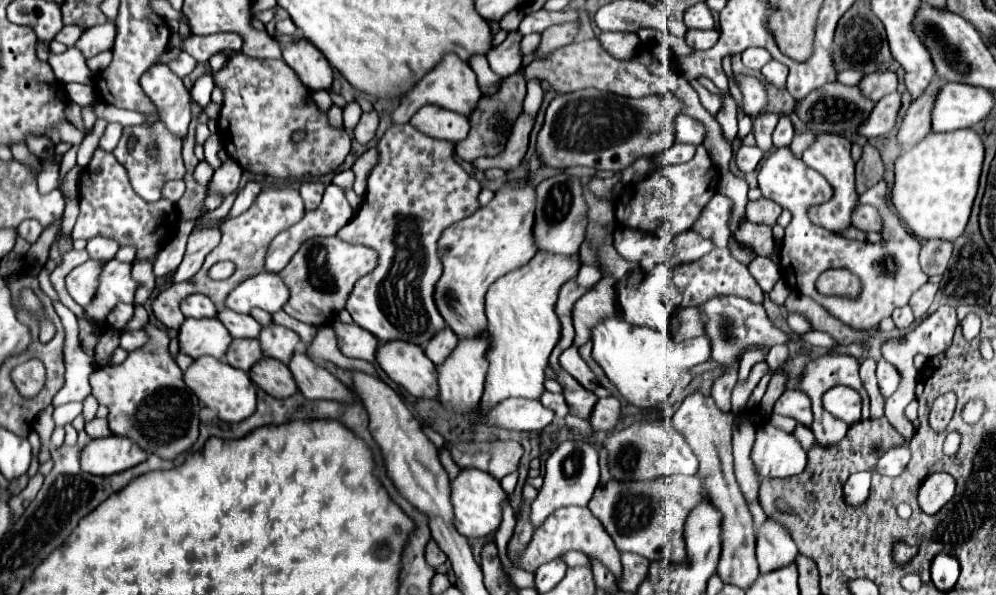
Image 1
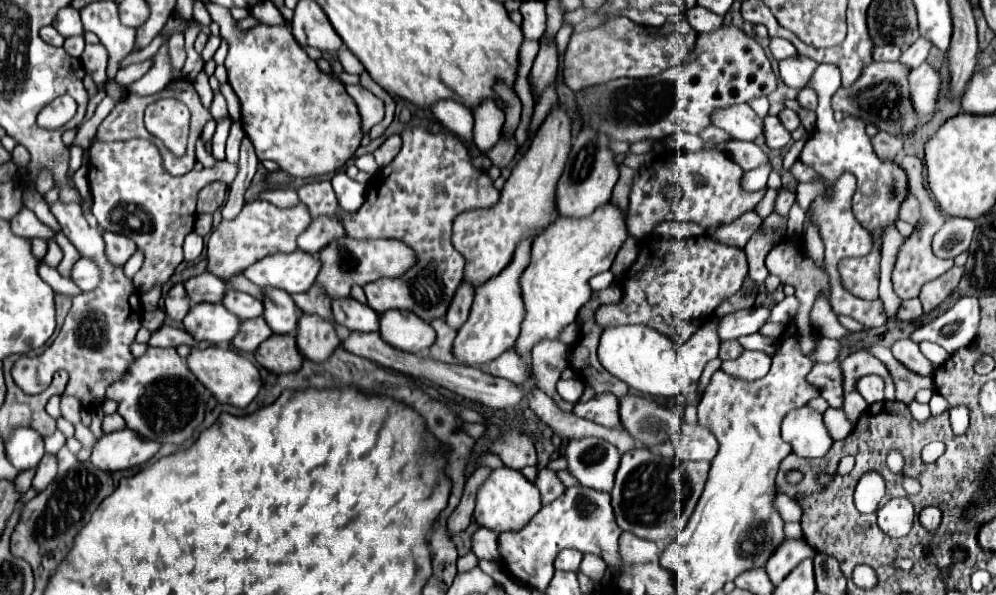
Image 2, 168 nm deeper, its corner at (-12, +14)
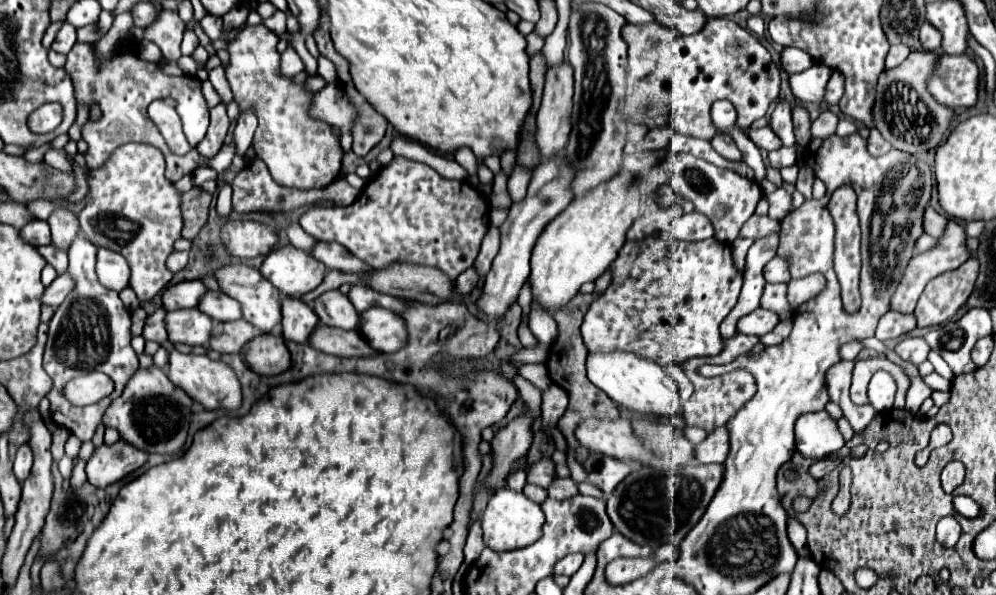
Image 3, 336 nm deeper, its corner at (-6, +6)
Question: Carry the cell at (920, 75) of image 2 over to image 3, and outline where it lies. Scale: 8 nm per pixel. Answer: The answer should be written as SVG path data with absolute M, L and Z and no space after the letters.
M968 54L940 58L934 76L928 82L928 90L934 98L954 110L970 108L978 100L980 68Z

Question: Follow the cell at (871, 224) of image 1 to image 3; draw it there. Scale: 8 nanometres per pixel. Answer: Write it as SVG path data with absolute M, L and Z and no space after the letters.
M932 206L926 208L926 212L924 212L924 230L926 230L926 234L930 234L934 238L940 238L946 230L946 222L950 222L950 216L936 212Z

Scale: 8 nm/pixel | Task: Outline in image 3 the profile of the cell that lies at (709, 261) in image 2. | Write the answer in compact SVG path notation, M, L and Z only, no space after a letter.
M654 232L638 242L626 240L608 270L612 274L610 286L598 302L590 306L582 324L582 338L590 354L630 350L634 354L642 354L642 358L658 362L660 366L668 366L694 356L716 356L722 352L724 344L718 328L736 306L742 288L742 272L734 266L730 246L716 238L690 242L674 240L670 232Z

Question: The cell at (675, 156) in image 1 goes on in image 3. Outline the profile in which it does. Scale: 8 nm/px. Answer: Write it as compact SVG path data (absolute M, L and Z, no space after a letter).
M716 134L712 138L712 146L718 154L722 154L728 160L736 160L736 162L742 160L742 152L738 150L738 146L734 146L734 140L728 134Z

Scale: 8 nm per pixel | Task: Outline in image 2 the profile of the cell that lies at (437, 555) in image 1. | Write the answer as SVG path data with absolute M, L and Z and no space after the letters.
M478 468L472 476L466 478L460 504L458 504L456 510L450 514L448 524L446 524L450 536L454 536L454 534L458 534L458 532L464 532L464 530L470 526L470 518L472 518L474 502L476 502L476 490L478 490L478 486L484 482L484 478L488 476L488 472L490 472L490 468Z

